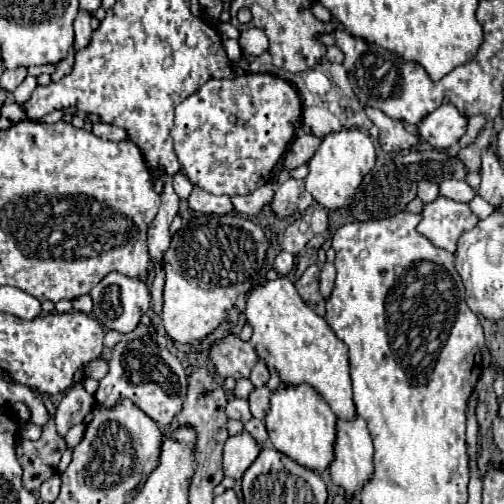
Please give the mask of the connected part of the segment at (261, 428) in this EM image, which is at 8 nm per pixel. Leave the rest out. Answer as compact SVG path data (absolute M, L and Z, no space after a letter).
M250 418L246 424L244 424L244 428L262 444L264 440L268 440L268 432L266 432L266 426L264 426L264 422L262 420L258 420L258 418Z

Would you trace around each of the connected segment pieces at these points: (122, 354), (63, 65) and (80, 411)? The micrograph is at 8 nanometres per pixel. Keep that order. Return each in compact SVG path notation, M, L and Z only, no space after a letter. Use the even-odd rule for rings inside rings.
M150 338L118 342L110 352L108 374L98 382L98 390L94 394L96 400L104 406L114 406L118 398L130 398L156 424L160 424L160 428L168 426L180 412L186 398L186 370L180 360Z
M70 50L68 56L56 64L56 70L54 70L54 74L52 74L52 82L58 82L60 78L64 78L64 76L72 70L72 66L74 66L74 52Z
M76 384L72 390L66 392L62 402L56 408L56 430L60 436L66 436L66 432L84 420L84 416L92 410L94 396L88 394L82 384Z

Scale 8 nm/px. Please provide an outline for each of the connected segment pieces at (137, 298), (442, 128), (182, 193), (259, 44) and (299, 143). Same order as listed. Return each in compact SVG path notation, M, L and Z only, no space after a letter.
M110 272L108 276L104 276L100 280L100 284L92 288L90 296L94 300L94 312L92 314L96 316L96 320L104 328L110 328L110 330L116 330L116 332L122 332L122 334L132 332L138 326L140 316L150 308L148 286L142 280L124 276L120 272Z
M448 102L436 108L432 114L428 114L418 124L418 132L432 148L446 150L460 140L460 136L466 132L466 124L468 120L460 116L454 104Z
M178 172L178 174L174 176L172 186L174 186L174 190L176 190L176 194L178 194L180 198L188 198L190 192L192 192L192 182L190 182L182 172Z
M248 28L242 32L240 36L240 48L244 54L252 54L252 56L260 56L268 50L268 38L264 34L264 30L260 28Z
M304 132L296 134L296 138L292 140L290 148L284 154L284 166L288 170L292 170L296 166L306 164L312 158L312 154L316 152L318 144L320 144L320 138L316 138L314 134L304 134Z

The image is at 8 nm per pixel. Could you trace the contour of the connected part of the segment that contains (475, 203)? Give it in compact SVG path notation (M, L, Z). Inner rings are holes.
M476 194L474 200L470 202L470 210L472 210L478 218L488 218L488 216L494 212L494 208L492 208L488 202L484 202L478 194Z

